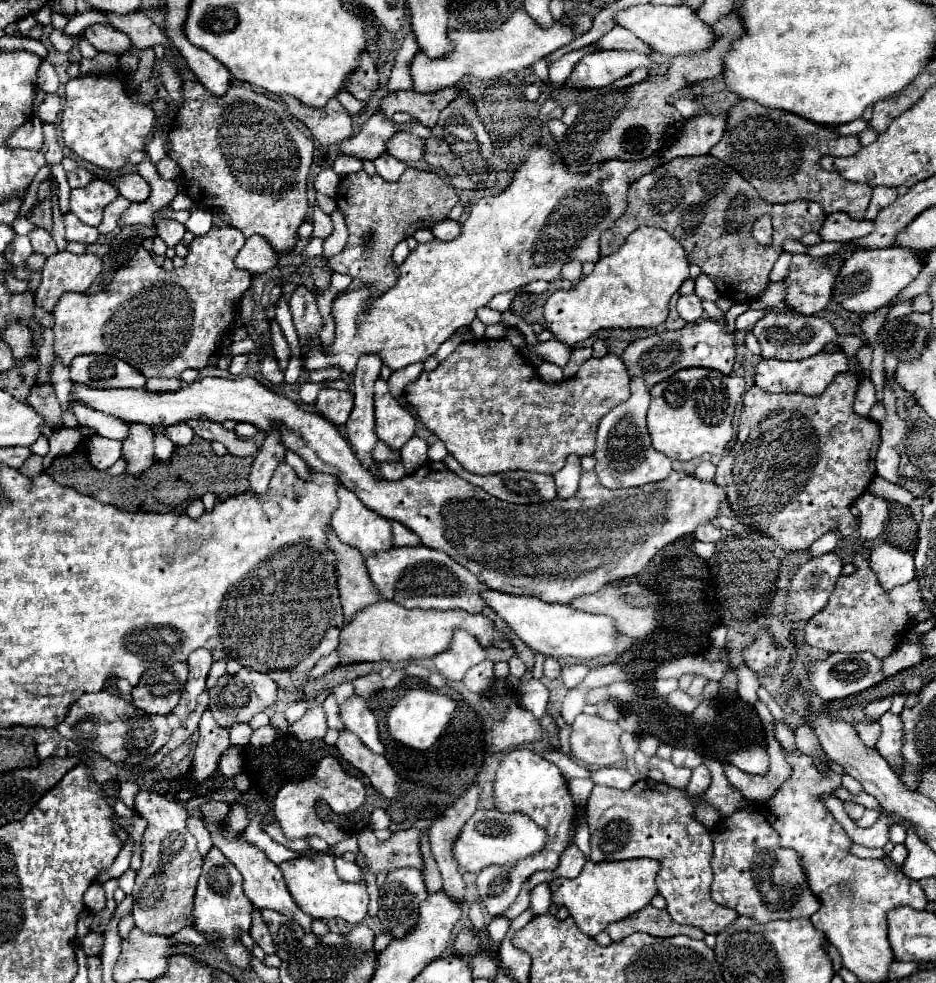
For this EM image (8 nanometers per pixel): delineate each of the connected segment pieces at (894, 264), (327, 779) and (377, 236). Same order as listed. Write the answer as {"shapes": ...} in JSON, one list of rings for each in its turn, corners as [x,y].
{"shapes":[[[[890,246],[884,250],[856,250],[838,272],[838,278],[832,288],[832,300],[840,302],[840,306],[848,312],[876,312],[886,306],[890,298],[894,298],[902,288],[906,288],[920,274],[920,260],[910,250]]],[[[328,756],[316,764],[316,768],[312,770],[310,776],[306,776],[304,780],[290,780],[280,788],[280,792],[274,798],[274,818],[280,822],[284,834],[292,840],[316,834],[332,846],[344,838],[344,832],[334,823],[326,823],[318,818],[316,810],[314,810],[317,801],[326,800],[328,804],[332,804],[332,810],[352,812],[362,806],[364,794],[366,794],[364,784],[358,778],[344,774],[338,760]]],[[[406,168],[398,182],[386,182],[378,174],[368,176],[364,170],[348,174],[340,180],[336,204],[344,214],[350,236],[346,248],[332,256],[328,266],[334,272],[360,278],[364,284],[380,286],[380,290],[386,290],[392,286],[392,282],[396,282],[398,266],[392,260],[392,250],[400,240],[404,240],[406,228],[422,218],[428,218],[432,224],[446,220],[456,202],[456,188],[446,186],[446,182],[434,172]]]]}

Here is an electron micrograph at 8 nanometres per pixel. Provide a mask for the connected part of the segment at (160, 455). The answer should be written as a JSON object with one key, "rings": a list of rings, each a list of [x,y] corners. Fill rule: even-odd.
{"rings":[[[156,434],[154,436],[154,442],[156,442],[156,458],[158,458],[158,462],[168,464],[170,462],[170,456],[174,452],[174,444],[164,434]]]}

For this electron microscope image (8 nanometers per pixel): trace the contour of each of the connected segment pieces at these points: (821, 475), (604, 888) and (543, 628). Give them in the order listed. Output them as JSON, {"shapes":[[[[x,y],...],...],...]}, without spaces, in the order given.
{"shapes":[[[[844,372],[844,374],[838,374],[830,384],[828,388],[820,394],[820,396],[804,396],[802,393],[786,392],[786,393],[774,393],[769,394],[760,390],[760,388],[750,388],[746,394],[744,394],[744,408],[740,412],[740,418],[738,418],[738,438],[736,438],[736,444],[732,446],[732,450],[720,460],[718,464],[718,470],[716,470],[716,484],[726,492],[726,498],[728,498],[728,504],[734,512],[734,516],[740,518],[740,522],[764,536],[770,536],[778,548],[782,548],[784,552],[798,552],[798,550],[806,550],[816,538],[820,538],[822,534],[830,532],[830,530],[838,530],[840,536],[850,536],[856,528],[858,528],[858,522],[856,522],[856,516],[850,512],[850,506],[864,494],[864,490],[868,488],[870,480],[874,478],[876,474],[876,466],[874,466],[874,458],[876,458],[876,452],[878,452],[878,446],[880,446],[880,428],[876,422],[872,422],[870,418],[864,418],[864,416],[858,416],[854,414],[852,410],[852,402],[854,402],[854,394],[856,394],[856,388],[858,388],[858,378],[856,374],[852,372]]],[[[650,858],[640,860],[618,860],[618,862],[592,862],[584,864],[584,870],[578,878],[554,878],[550,880],[552,902],[556,906],[566,906],[570,916],[576,920],[580,930],[588,936],[596,936],[610,922],[624,920],[626,916],[642,910],[650,904],[656,894],[656,870],[660,864]]],[[[484,590],[480,592],[480,596],[486,602],[486,606],[492,608],[506,622],[506,626],[520,640],[524,640],[534,652],[540,652],[552,658],[572,656],[572,658],[592,660],[614,650],[618,634],[610,618],[584,614],[584,612],[572,610],[568,604],[548,604],[530,596],[508,596],[496,590]]]]}

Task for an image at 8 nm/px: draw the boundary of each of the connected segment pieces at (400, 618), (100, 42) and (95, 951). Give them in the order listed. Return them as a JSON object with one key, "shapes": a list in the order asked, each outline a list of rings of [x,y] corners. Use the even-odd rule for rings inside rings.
{"shapes":[[[[380,600],[364,610],[358,610],[348,622],[344,622],[340,630],[340,666],[350,666],[358,662],[408,662],[408,660],[420,660],[420,658],[432,658],[440,650],[448,648],[448,642],[452,640],[454,626],[460,626],[468,634],[472,634],[482,646],[490,646],[492,638],[504,638],[492,624],[488,624],[488,618],[482,614],[464,614],[462,610],[406,610],[400,604]]],[[[94,24],[90,28],[84,30],[84,38],[98,50],[98,52],[108,52],[108,54],[116,54],[122,56],[132,48],[132,42],[126,34],[118,32],[112,26],[102,26],[102,24]]],[[[89,932],[83,941],[77,939],[72,945],[74,949],[83,948],[87,956],[98,955],[102,952],[103,936],[101,933]]]]}

